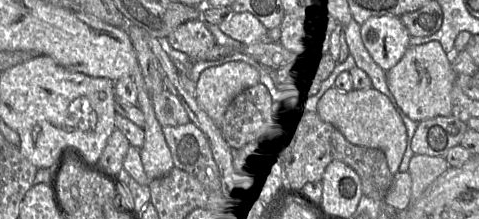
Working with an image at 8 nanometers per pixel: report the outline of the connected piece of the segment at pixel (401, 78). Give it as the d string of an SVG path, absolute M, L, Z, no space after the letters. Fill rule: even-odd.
M438 41L419 46L410 46L397 65L386 71L387 85L398 108L411 120L421 122L437 116L452 115L451 93L456 82L457 73L454 71L451 56L448 56Z

